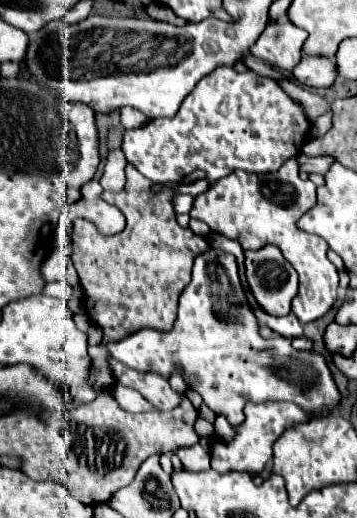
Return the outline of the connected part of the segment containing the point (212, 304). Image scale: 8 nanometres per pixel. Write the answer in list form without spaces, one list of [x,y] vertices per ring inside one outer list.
[[[213,247],[197,255],[193,265],[193,279],[183,289],[183,295],[179,297],[179,313],[171,331],[141,329],[121,341],[109,343],[109,351],[115,359],[119,359],[127,367],[141,373],[159,373],[165,379],[169,379],[179,369],[185,383],[191,389],[195,389],[215,413],[225,415],[233,427],[243,423],[243,407],[247,401],[253,401],[253,403],[291,401],[299,405],[303,411],[307,411],[309,415],[329,415],[341,403],[341,393],[333,381],[333,375],[327,367],[323,353],[313,349],[297,351],[293,349],[291,341],[283,337],[273,337],[271,341],[261,337],[259,321],[247,301],[245,289],[239,279],[239,267],[235,257]]]

